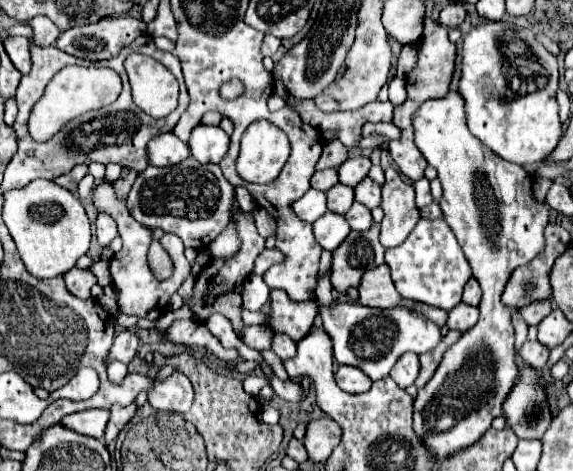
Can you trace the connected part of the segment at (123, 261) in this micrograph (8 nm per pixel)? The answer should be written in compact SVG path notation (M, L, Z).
M100 183L94 189L94 205L96 205L98 211L104 211L104 213L108 213L108 215L114 217L114 221L118 223L118 233L120 233L120 237L124 241L122 251L116 253L114 259L110 261L110 273L112 273L114 287L118 289L118 307L120 307L120 311L126 313L126 315L136 315L140 319L156 321L158 317L162 317L168 311L168 299L170 299L170 295L176 293L178 287L182 285L182 281L190 275L190 263L184 257L184 245L182 245L182 241L176 235L164 235L162 245L164 245L164 251L172 259L174 271L172 271L172 277L160 281L160 279L156 279L156 275L152 273L152 269L150 269L150 265L146 261L148 247L150 247L150 229L138 225L130 217L128 209L126 209L126 203L116 199L114 189L112 189L110 183Z

